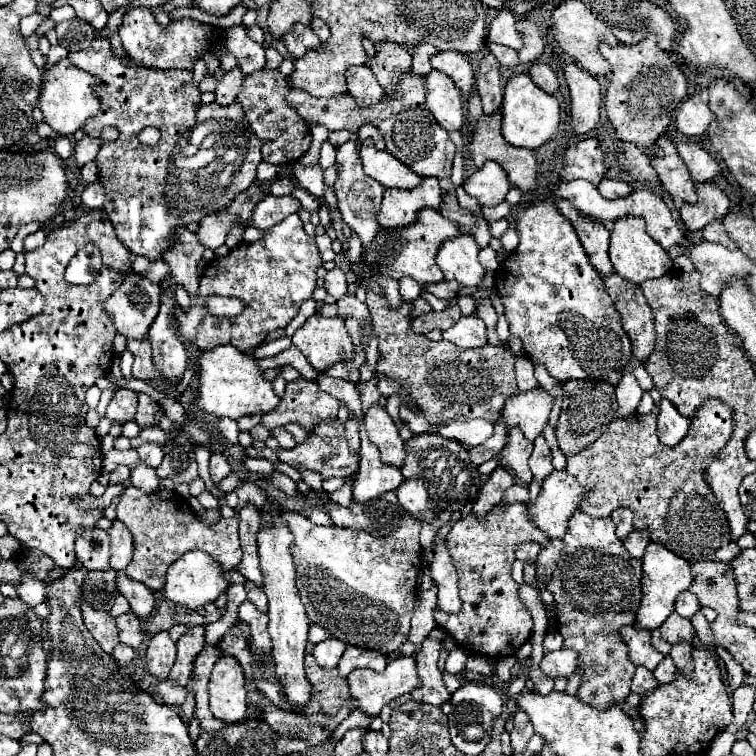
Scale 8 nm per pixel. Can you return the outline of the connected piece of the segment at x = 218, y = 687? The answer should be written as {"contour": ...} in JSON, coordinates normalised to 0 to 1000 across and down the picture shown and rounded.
{"contour":[[[291,868],[278,894],[278,939],[299,958],[323,952],[325,910],[320,881],[310,868]]]}

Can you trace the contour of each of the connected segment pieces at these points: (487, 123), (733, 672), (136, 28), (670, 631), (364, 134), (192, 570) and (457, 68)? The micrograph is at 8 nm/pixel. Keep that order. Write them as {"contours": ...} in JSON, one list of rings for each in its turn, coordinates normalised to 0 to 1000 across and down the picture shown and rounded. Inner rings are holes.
{"contours":[[[[661,146],[653,148],[651,153],[643,153],[643,151],[635,153],[635,159],[627,164],[627,175],[624,175],[619,198],[622,198],[624,214],[630,214],[630,222],[635,222],[643,212],[653,212],[653,214],[659,214],[659,217],[667,222],[672,238],[675,238],[683,249],[688,249],[688,251],[693,251],[693,254],[709,249],[709,222],[712,222],[709,206],[706,206],[704,198],[698,198],[698,196],[683,196],[683,193],[672,190],[672,188],[664,183],[664,175],[661,175]]],[[[950,854],[947,857],[947,865],[950,865],[950,870],[958,876],[958,881],[960,881],[960,894],[963,894],[963,907],[968,910],[968,913],[974,913],[981,902],[984,902],[984,886],[979,884],[979,878],[974,878],[974,873],[966,868],[966,862],[963,860],[958,860],[955,854]]],[[[172,11],[161,21],[159,32],[159,50],[164,69],[180,79],[185,87],[196,90],[241,90],[241,93],[254,93],[257,82],[265,79],[270,71],[286,63],[288,56],[283,56],[275,45],[283,40],[278,32],[259,29],[254,24],[243,26],[230,26],[222,32],[222,37],[214,37],[198,11]]],[[[889,810],[889,815],[884,815],[884,820],[873,828],[873,836],[884,852],[894,852],[894,847],[915,849],[918,844],[918,831],[913,820],[902,817],[897,810]]],[[[481,164],[481,167],[474,172],[474,183],[476,183],[476,185],[492,183],[492,185],[495,185],[495,193],[503,196],[503,198],[508,198],[508,183],[505,183],[503,172],[500,172],[497,167],[492,167],[492,164]]],[[[251,728],[222,751],[217,788],[220,794],[228,794],[233,799],[243,799],[259,807],[265,802],[272,802],[275,796],[283,796],[291,786],[302,780],[302,775],[304,770],[296,765],[296,751],[291,749],[291,743],[286,743],[280,735],[275,735],[267,728]]],[[[577,69],[571,77],[569,77],[571,87],[582,95],[590,95],[603,116],[611,122],[611,124],[622,124],[624,122],[624,114],[627,114],[627,93],[622,87],[622,82],[614,77],[611,69]]]]}

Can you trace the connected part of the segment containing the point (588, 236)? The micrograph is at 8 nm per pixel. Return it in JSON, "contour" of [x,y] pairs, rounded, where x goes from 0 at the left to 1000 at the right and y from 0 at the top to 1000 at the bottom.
{"contour":[[[738,265],[735,267],[735,278],[743,280],[757,299],[762,299],[765,315],[772,325],[772,331],[778,333],[780,349],[791,357],[794,365],[807,365],[812,360],[810,347],[804,341],[804,317],[807,317],[807,307],[802,304],[799,296],[786,296],[783,291],[775,291],[775,286],[765,278],[759,278],[757,272],[751,272],[749,265]]]}

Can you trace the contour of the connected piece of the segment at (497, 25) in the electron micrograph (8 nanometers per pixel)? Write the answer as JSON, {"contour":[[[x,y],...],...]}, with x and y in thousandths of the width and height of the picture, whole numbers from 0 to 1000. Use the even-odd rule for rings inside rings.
{"contour":[[[664,11],[653,26],[646,32],[646,53],[656,56],[656,58],[667,58],[675,61],[680,66],[690,63],[690,48],[683,40],[683,24],[675,13]]]}

